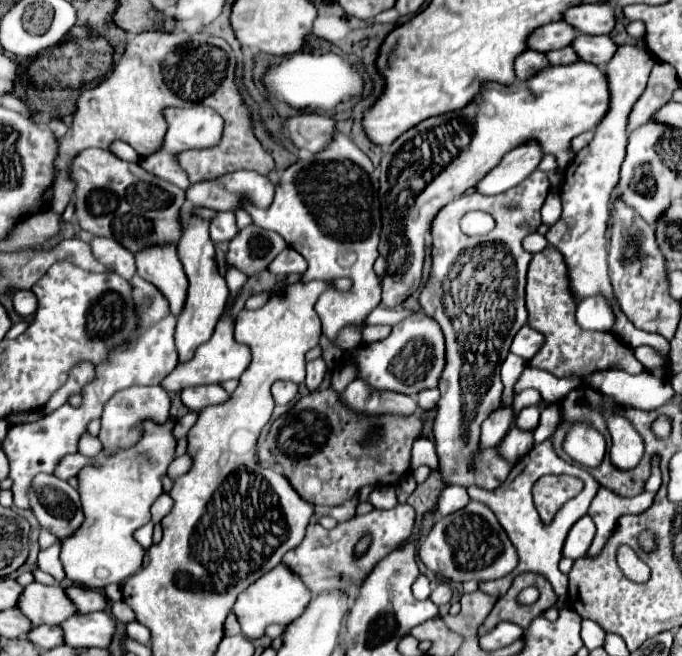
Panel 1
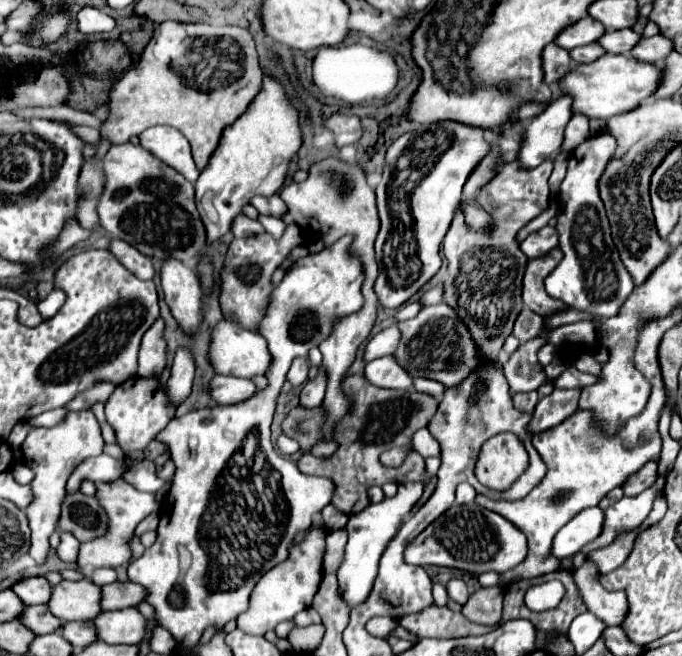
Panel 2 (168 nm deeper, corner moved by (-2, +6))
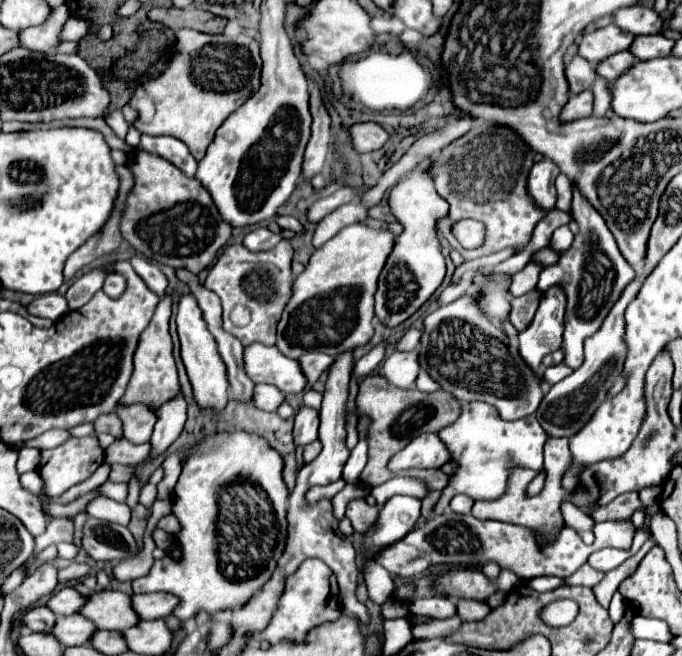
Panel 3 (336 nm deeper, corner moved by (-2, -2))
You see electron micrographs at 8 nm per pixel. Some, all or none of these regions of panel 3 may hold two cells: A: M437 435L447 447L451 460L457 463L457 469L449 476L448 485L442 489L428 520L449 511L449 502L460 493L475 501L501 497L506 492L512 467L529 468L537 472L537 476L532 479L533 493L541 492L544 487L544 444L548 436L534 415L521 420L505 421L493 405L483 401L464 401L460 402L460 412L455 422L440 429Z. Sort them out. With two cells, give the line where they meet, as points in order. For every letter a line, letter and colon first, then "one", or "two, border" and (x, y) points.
A: one

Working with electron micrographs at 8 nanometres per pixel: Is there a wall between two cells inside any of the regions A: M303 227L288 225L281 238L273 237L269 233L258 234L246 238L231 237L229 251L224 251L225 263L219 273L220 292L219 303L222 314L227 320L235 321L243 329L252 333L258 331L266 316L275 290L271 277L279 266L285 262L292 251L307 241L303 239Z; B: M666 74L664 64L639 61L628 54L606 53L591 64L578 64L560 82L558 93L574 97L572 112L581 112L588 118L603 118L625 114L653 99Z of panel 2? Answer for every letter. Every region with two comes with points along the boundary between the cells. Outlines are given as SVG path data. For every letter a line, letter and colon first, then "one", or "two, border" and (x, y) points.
A: one
B: one

